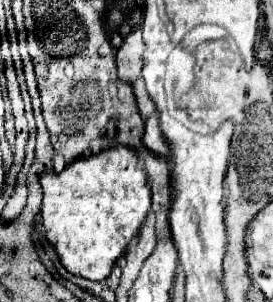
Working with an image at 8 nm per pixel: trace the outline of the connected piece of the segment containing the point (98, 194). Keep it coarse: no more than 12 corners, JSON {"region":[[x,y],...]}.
{"region":[[137,152],[41,176],[61,264],[105,280],[151,208]]}

